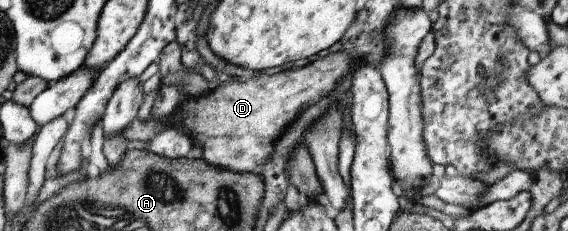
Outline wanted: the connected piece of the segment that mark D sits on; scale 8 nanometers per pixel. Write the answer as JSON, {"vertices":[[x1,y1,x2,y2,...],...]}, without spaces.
{"vertices":[[341,51,331,53,326,57,319,58,297,70,286,70,274,75,260,75,248,81,227,80,215,87,210,94,189,99,182,104,172,115,158,119,149,116,146,120,133,119,123,130,122,138,131,142,132,145,145,146,150,143,159,133,166,128,175,127,188,133,193,139,195,146,202,151,202,159,209,164,218,165,224,169,231,169,238,173,255,172,255,168,264,164,273,154,274,146,278,138,295,122,295,119,311,104,315,104,325,94,333,92,341,78,352,72,349,69,351,52]]}

